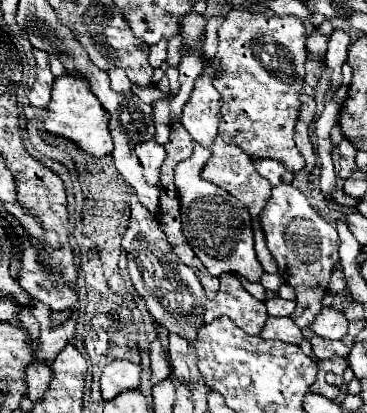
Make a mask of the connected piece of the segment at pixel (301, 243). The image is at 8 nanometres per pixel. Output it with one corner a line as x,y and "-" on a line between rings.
292,185
272,187
272,195
260,215
260,225
266,245
278,263
280,277
296,291
296,309
292,311
290,319
300,329
306,329
322,309
320,301
328,291
332,267
338,261
338,231
334,223
326,221

